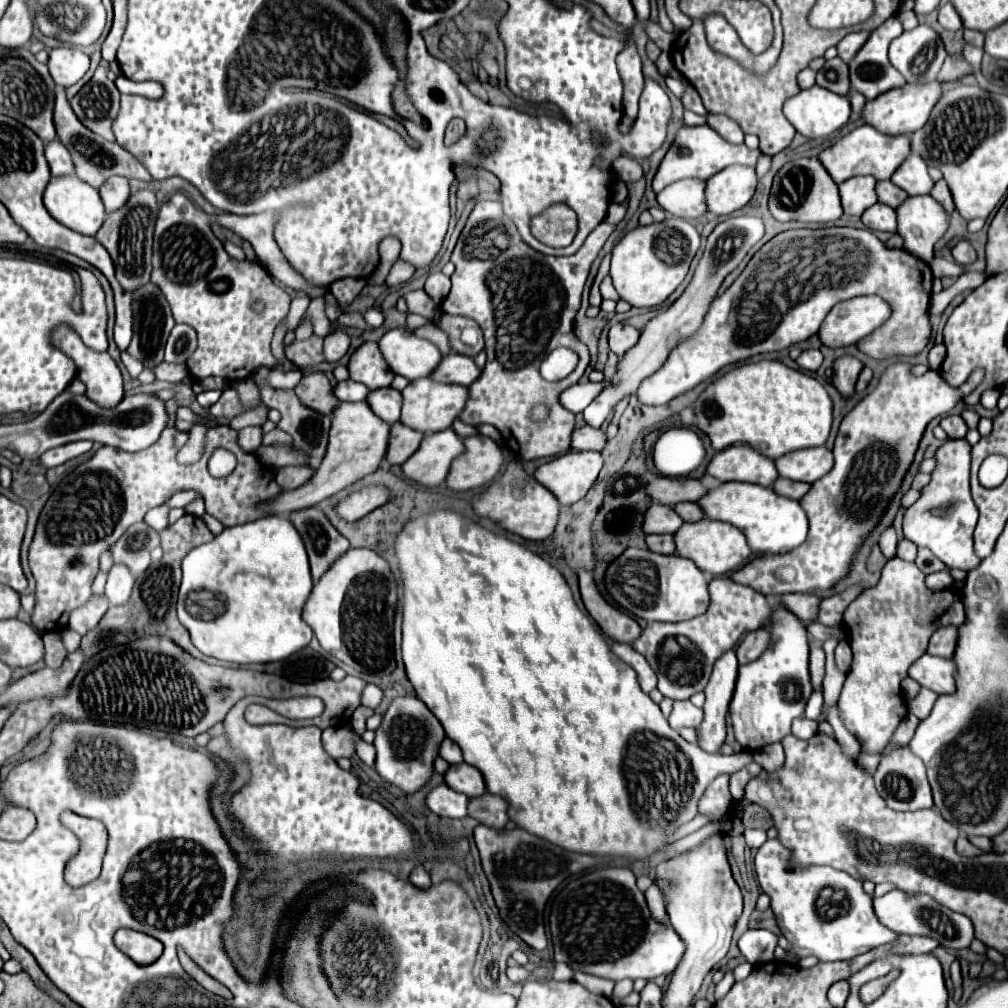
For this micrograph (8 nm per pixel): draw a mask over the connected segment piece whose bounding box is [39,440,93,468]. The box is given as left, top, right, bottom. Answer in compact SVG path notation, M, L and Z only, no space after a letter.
M87 440L71 442L71 444L65 444L65 446L57 446L57 448L47 450L39 460L41 460L41 466L45 466L45 468L55 468L55 466L65 464L67 460L73 460L73 458L89 452L91 446L93 446L93 444L87 442Z

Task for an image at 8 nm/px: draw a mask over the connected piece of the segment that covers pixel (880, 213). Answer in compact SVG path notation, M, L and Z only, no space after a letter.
M873 204L871 208L867 208L861 216L865 228L871 230L883 230L883 232L897 232L897 214L893 208L889 208L887 204Z

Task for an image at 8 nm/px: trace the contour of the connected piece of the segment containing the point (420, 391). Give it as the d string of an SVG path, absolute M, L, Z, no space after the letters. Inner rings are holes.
M417 378L409 382L409 386L403 390L403 412L401 422L409 428L415 428L419 432L431 434L445 428L451 428L453 420L465 410L469 402L469 388L459 384L445 384L431 378Z

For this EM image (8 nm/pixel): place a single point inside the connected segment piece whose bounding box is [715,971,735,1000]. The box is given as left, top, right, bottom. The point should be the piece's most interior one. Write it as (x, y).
(726, 983)

